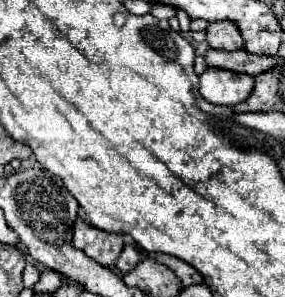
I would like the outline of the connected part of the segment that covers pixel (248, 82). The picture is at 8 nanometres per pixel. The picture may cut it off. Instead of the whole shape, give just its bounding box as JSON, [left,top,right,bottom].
[200,70,254,106]

